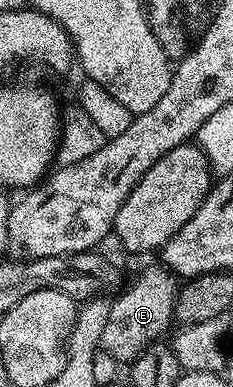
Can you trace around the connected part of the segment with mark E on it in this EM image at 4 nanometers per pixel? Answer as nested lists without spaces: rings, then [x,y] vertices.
[[[155,262],[151,268],[146,268],[134,284],[126,289],[123,287],[117,293],[118,297],[110,300],[108,310],[108,323],[104,326],[104,338],[100,345],[101,351],[112,354],[119,365],[129,366],[135,358],[152,343],[161,341],[166,331],[171,331],[170,324],[174,320],[174,307],[176,306],[179,291],[179,281],[173,272],[161,263]]]

